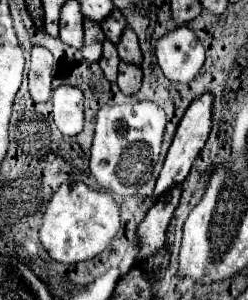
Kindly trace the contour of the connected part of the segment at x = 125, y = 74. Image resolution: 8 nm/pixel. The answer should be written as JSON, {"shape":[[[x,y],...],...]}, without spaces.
{"shape":[[[120,63],[120,75],[118,75],[118,87],[124,95],[134,95],[140,89],[142,83],[142,71],[140,67]]]}

